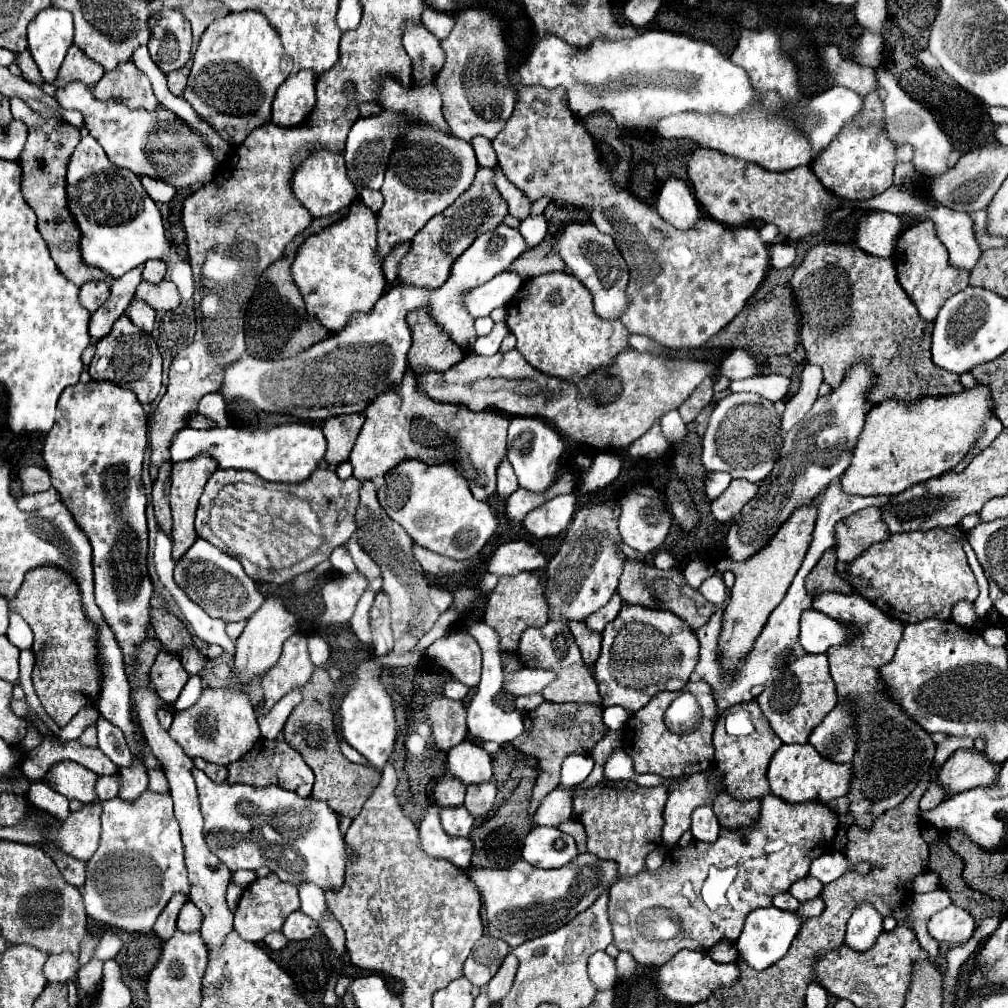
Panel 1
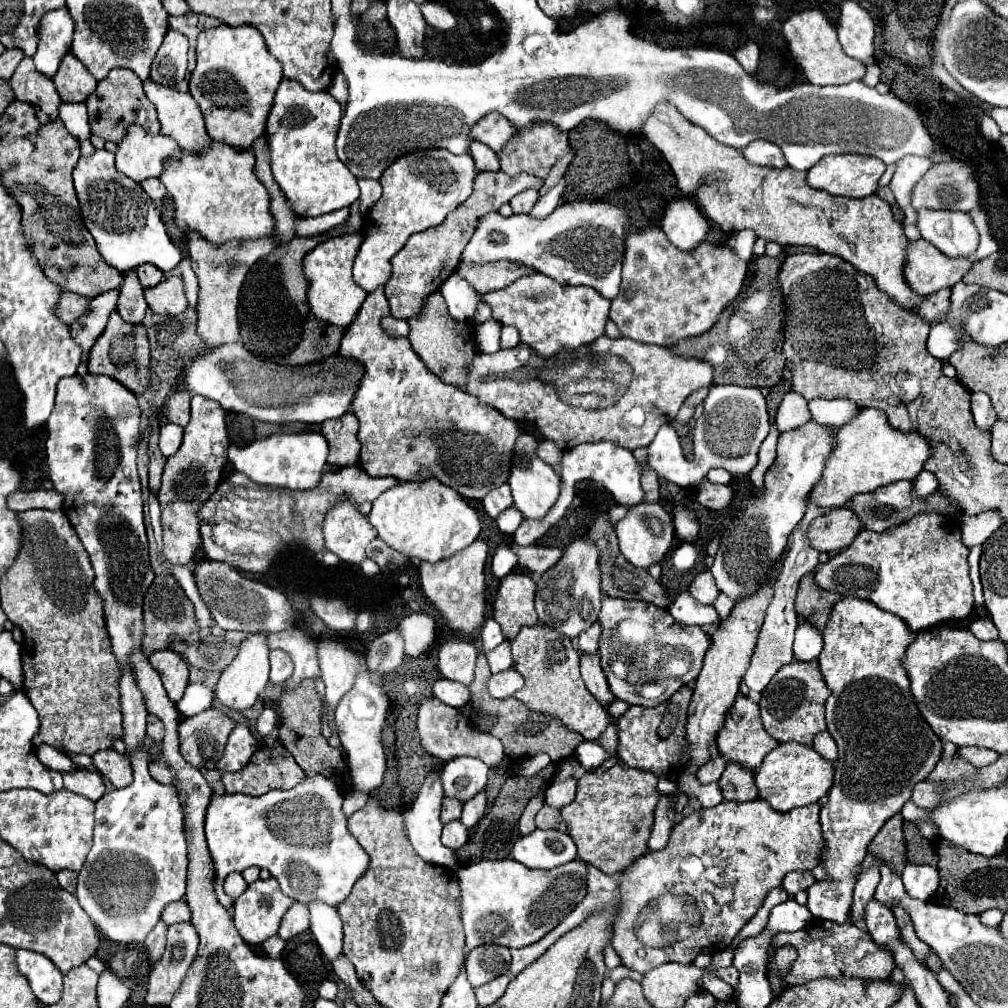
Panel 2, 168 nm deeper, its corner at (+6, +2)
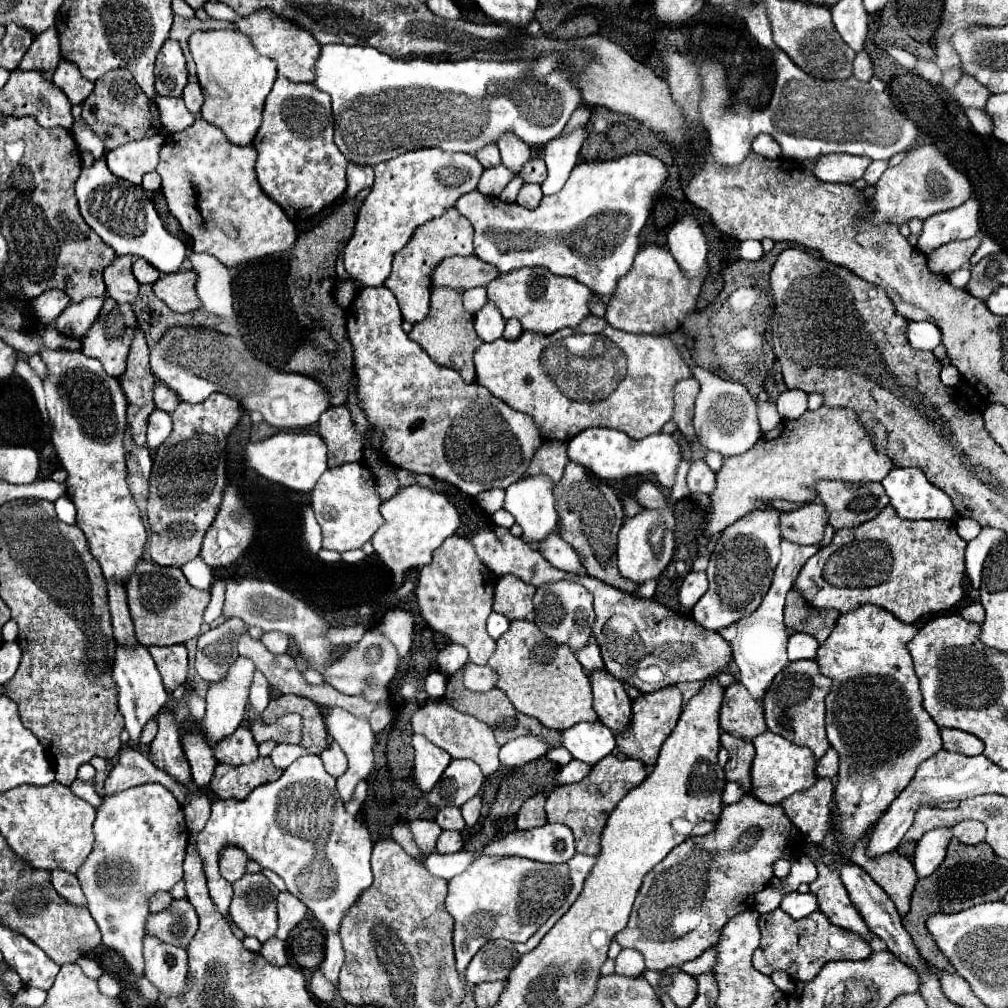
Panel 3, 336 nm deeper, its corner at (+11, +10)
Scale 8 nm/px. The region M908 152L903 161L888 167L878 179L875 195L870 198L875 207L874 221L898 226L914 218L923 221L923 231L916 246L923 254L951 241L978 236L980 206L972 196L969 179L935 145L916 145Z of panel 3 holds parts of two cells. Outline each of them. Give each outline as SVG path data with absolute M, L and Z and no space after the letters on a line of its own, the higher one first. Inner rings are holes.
M916 145L908 152L903 161L888 167L878 179L875 195L870 198L877 224L886 222L900 226L914 218L924 221L930 215L958 207L972 196L969 179L935 145Z
M971 196L968 201L955 207L948 209L947 211L941 211L936 215L930 215L928 219L924 219L922 222L923 231L919 235L919 243L916 248L922 251L923 254L937 249L941 245L945 245L951 241L968 240L971 237L978 236L980 234L980 206L977 199Z

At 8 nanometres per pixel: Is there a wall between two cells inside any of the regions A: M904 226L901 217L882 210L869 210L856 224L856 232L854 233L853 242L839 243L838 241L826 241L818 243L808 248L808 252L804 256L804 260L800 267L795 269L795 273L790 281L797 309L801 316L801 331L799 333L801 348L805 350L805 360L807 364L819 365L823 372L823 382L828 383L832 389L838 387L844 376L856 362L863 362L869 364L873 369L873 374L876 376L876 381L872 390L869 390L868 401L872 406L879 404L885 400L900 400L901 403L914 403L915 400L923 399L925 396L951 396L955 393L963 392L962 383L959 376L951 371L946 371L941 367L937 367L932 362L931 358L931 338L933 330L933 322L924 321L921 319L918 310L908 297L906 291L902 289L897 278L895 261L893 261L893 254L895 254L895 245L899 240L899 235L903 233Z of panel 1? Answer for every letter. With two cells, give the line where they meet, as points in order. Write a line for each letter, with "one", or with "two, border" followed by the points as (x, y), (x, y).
A: two, border (852, 243), (871, 254), (892, 258)

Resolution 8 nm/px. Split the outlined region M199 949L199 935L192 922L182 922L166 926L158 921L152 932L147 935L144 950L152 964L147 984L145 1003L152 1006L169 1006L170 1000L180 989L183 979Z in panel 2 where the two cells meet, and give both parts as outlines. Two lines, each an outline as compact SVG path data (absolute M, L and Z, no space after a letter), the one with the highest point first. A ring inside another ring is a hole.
M158 921L152 932L147 935L144 950L147 952L147 959L150 963L156 964L163 956L167 944L167 926L164 922Z
M182 922L167 926L167 944L163 956L152 965L147 984L145 1003L152 1006L169 1006L170 1000L180 989L183 979L199 949L199 935L192 922Z

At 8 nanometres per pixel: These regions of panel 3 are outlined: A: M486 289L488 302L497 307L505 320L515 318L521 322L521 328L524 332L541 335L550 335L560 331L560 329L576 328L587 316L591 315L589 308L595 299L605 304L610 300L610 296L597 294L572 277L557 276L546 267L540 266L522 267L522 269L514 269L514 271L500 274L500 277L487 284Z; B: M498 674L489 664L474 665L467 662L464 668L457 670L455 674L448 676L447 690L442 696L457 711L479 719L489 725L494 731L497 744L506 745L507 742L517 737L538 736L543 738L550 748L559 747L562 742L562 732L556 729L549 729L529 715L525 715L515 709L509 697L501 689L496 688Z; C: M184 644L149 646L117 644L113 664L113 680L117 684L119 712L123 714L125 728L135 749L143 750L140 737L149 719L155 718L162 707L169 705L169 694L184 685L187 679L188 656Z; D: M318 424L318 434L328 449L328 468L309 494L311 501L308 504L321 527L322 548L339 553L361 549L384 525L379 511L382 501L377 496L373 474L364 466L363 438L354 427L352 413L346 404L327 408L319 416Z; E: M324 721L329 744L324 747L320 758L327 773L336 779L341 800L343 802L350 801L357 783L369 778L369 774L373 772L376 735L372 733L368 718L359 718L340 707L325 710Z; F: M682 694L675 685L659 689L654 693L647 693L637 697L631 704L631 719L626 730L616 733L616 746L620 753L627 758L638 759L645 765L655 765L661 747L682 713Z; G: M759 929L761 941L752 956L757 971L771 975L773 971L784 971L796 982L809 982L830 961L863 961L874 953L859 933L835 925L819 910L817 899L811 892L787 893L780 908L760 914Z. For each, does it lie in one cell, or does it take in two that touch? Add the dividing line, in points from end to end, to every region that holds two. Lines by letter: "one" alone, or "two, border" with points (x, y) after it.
A: one
B: two, border (464, 668), (462, 682), (467, 688), (475, 691), (495, 688)
C: two, border (148, 648), (148, 653), (158, 671), (163, 688), (168, 694)
D: two, border (363, 462), (347, 462), (328, 468)
E: two, border (329, 741), (332, 739), (340, 747), (347, 760), (347, 767), (336, 779)
F: one
G: two, border (780, 907), (790, 917), (795, 919), (802, 918), (814, 910), (818, 910)

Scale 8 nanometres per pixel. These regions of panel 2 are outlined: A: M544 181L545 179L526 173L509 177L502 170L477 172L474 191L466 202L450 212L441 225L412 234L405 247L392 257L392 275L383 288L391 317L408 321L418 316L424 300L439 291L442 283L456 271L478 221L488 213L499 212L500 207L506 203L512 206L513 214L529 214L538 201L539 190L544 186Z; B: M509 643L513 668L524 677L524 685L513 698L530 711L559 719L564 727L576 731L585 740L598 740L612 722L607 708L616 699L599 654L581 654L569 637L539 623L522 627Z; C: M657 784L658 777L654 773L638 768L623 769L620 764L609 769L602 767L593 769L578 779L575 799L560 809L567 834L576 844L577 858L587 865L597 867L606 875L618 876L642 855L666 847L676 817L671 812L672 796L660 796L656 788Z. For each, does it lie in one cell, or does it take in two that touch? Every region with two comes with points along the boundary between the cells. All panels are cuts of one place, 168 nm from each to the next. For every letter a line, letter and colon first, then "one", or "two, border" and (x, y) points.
A: two, border (538, 191), (535, 188), (526, 188), (518, 192), (508, 202)
B: two, border (581, 654), (579, 657), (579, 668), (585, 687), (592, 697), (606, 708)
C: two, border (660, 796), (654, 809), (654, 817), (647, 841), (647, 848), (649, 850)

